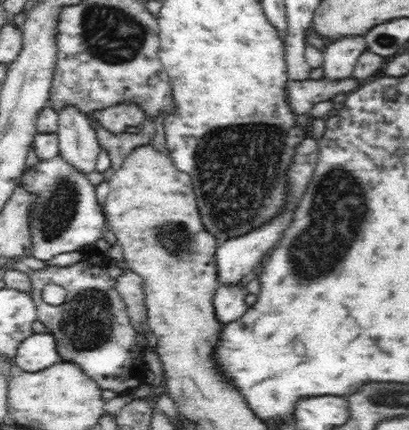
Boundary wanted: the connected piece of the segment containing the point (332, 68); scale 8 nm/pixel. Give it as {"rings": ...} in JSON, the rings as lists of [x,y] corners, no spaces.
{"rings":[[[363,36],[343,37],[330,43],[323,52],[323,72],[326,79],[337,81],[352,77],[356,60],[367,50]]]}

